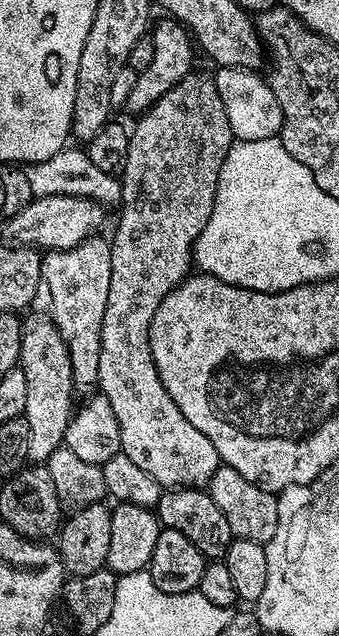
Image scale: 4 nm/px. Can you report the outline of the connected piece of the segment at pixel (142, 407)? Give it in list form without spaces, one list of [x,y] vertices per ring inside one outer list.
[[[192,73],[169,89],[169,93],[142,112],[136,118],[139,120],[135,127],[130,128],[129,157],[121,176],[123,198],[117,207],[119,224],[115,227],[115,236],[109,239],[111,280],[109,301],[105,301],[105,321],[101,325],[101,365],[97,365],[97,391],[107,398],[113,417],[117,417],[119,422],[122,454],[145,469],[149,477],[157,480],[164,489],[206,488],[221,465],[217,449],[213,449],[213,441],[209,441],[201,429],[185,421],[185,413],[177,409],[177,401],[173,401],[165,385],[161,385],[149,345],[149,329],[153,313],[157,313],[157,305],[161,305],[163,298],[192,270],[195,238],[201,229],[205,229],[209,213],[213,213],[219,170],[233,142],[229,117],[225,117],[225,105],[221,105],[214,78],[198,79],[197,75]]]

